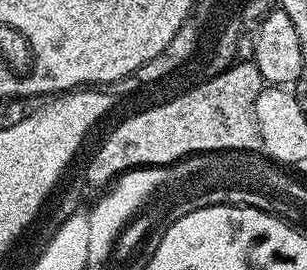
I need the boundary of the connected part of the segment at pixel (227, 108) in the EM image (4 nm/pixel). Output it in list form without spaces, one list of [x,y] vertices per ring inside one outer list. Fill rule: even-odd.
[[[240,60],[220,74],[212,74],[209,82],[164,102],[161,106],[152,106],[141,114],[132,114],[125,122],[120,122],[112,130],[108,139],[99,143],[103,149],[96,158],[95,165],[91,169],[91,179],[96,183],[107,187],[113,180],[135,171],[137,167],[166,166],[172,162],[178,162],[188,157],[191,150],[200,150],[214,146],[251,146],[254,152],[261,149],[259,128],[253,127],[252,109],[255,101],[259,99],[261,91],[266,83],[264,77],[258,72],[255,61]]]

